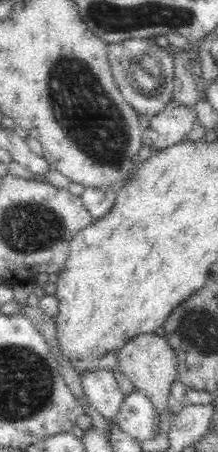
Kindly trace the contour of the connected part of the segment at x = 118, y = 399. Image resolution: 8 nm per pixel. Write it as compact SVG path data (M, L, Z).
M86 372L80 380L88 404L104 419L113 420L121 412L126 395L111 372Z

